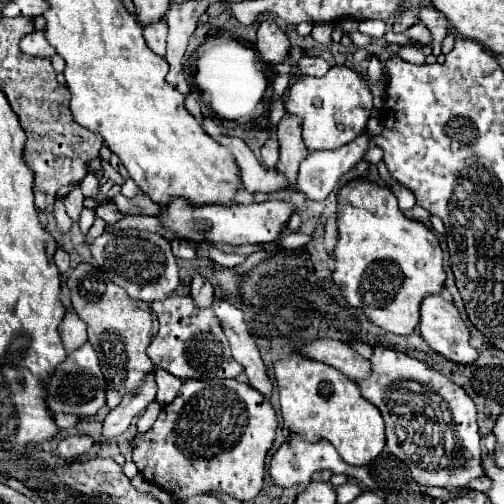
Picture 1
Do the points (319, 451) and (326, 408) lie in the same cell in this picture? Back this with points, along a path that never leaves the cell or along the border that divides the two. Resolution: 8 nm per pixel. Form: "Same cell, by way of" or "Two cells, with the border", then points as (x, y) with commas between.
Two cells, with the border (288, 438), (302, 439), (313, 443), (319, 442), (319, 439), (326, 439), (334, 446), (340, 458), (346, 464), (367, 467)

